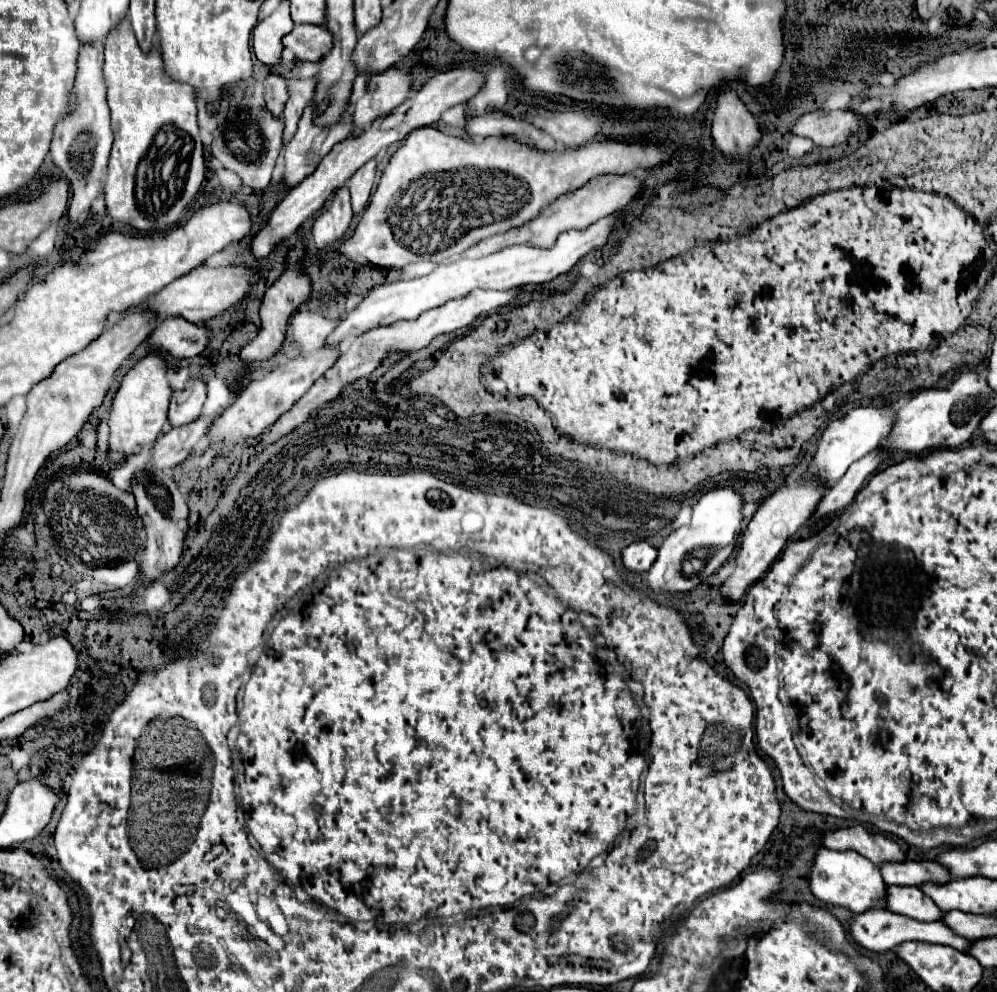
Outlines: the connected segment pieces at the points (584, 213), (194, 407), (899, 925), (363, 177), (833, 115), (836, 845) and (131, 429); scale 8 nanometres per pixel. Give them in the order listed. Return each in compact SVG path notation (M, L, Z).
M599 175L599 177L593 177L583 187L561 195L561 199L555 201L555 205L557 205L555 213L541 215L541 217L531 221L531 231L535 233L535 237L529 243L535 247L551 247L559 233L569 231L569 229L585 229L601 217L607 217L615 211L623 211L637 197L637 193L641 189L643 189L643 183L633 175Z
M193 379L189 389L191 389L191 391L183 397L181 403L179 403L179 397L177 397L177 395L173 397L173 405L171 405L171 409L169 409L169 423L171 423L173 427L191 423L191 421L201 413L201 407L203 407L205 397L207 397L205 383L203 383L201 379Z
M873 909L873 911L865 911L861 915L853 915L853 919L851 919L851 935L861 947L865 947L869 951L889 951L889 949L895 949L897 945L901 945L905 941L925 941L925 943L949 945L949 947L953 947L953 949L957 949L961 953L969 953L969 947L973 945L969 939L965 939L961 935L955 935L941 921L937 921L937 923L919 923L919 921L909 919L905 915L883 911L883 909Z
M369 161L363 167L359 167L353 177L349 179L349 189L351 189L351 203L353 203L353 213L361 213L365 209L365 203L371 195L371 187L375 181L377 173L377 163Z
M811 111L801 115L789 131L811 139L819 147L833 147L837 139L851 133L853 121L853 111Z
M863 825L831 831L825 835L823 845L833 851L849 851L849 849L857 851L859 855L867 857L875 865L901 863L907 859L905 853L899 849L899 845L893 839L881 833L873 833L871 829Z
M151 353L139 359L123 377L119 391L113 399L113 413L109 419L109 451L117 451L121 455L135 455L141 451L143 443L155 441L161 433L163 423L167 421L167 409L171 399L171 387L167 381L167 365L161 355Z

